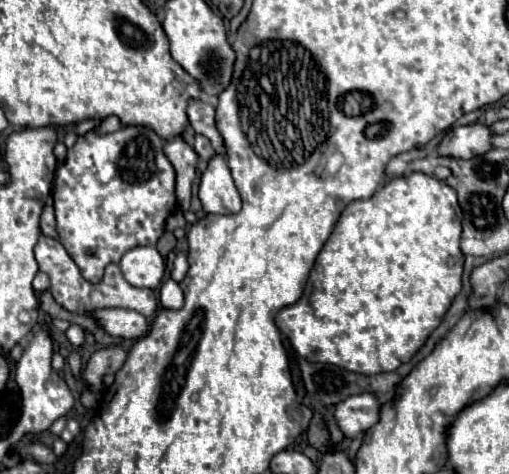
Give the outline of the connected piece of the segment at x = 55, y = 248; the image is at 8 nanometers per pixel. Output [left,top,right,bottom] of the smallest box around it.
[35,236,157,318]

